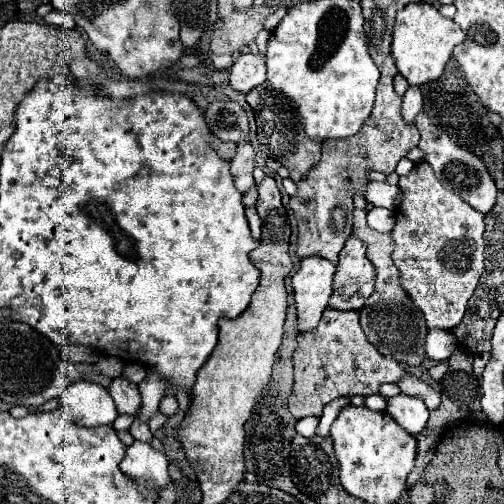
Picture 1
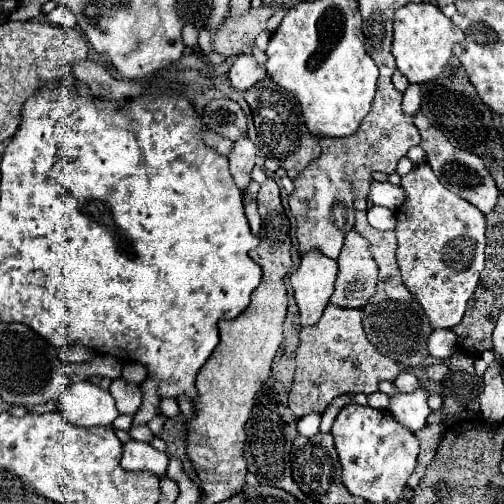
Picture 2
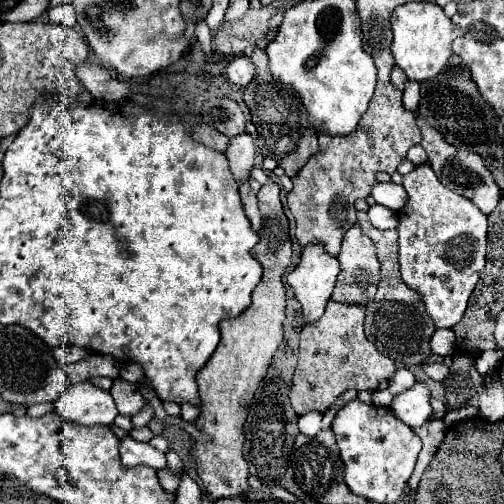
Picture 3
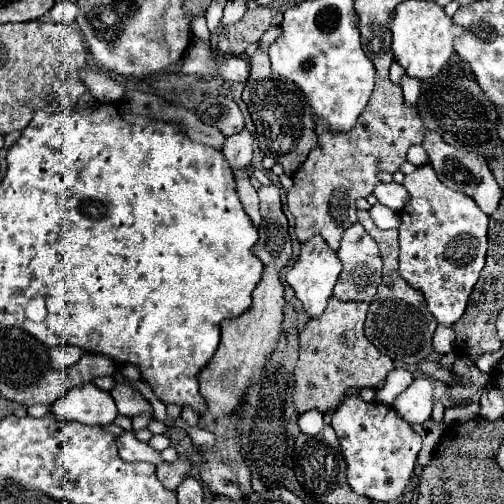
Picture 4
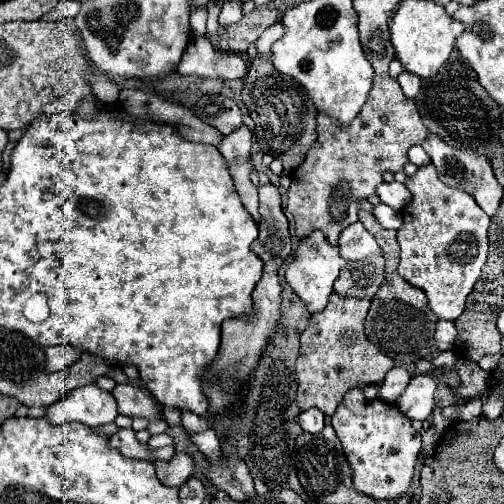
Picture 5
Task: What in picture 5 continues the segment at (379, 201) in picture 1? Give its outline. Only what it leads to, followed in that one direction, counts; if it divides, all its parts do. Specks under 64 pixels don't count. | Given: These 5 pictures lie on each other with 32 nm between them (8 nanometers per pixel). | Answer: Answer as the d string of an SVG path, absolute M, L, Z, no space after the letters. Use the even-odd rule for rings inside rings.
M382 182L378 186L378 196L384 204L392 206L394 210L402 210L408 204L408 200L412 200L412 194L408 192L408 188L404 188L404 184L400 182L390 182L390 184Z

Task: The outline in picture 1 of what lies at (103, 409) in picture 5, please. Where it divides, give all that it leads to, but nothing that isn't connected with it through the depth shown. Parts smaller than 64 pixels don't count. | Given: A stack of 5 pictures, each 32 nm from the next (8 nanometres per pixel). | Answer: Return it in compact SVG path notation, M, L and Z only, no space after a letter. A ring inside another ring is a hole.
M80 380L62 394L62 408L72 416L74 424L82 426L104 426L112 424L118 416L112 396L100 384Z

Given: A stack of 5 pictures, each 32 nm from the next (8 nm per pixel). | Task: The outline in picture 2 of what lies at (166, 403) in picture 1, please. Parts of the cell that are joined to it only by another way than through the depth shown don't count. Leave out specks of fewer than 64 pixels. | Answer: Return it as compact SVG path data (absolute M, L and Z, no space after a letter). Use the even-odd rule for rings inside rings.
M164 398L160 400L160 410L164 412L164 416L172 418L172 416L178 416L180 414L180 408L178 408L178 402L174 398Z

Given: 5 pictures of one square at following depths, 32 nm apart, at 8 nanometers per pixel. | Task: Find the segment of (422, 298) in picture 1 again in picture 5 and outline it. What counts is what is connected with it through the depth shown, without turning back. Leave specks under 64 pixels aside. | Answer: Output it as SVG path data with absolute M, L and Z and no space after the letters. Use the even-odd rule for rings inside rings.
M434 164L420 168L408 178L406 186L412 192L412 202L402 210L404 224L398 230L398 274L412 286L424 290L430 308L438 318L456 320L462 314L466 296L472 292L488 256L486 232L490 218L468 192L444 184L438 178Z

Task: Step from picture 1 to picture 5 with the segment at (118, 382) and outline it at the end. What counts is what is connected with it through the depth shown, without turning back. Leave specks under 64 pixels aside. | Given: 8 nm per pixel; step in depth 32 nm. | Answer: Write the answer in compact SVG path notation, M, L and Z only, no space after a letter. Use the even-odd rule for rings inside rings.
M116 384L112 390L118 400L118 412L130 418L146 418L148 422L160 420L158 402L140 386L134 384Z

